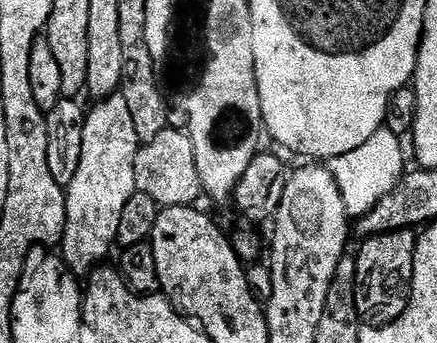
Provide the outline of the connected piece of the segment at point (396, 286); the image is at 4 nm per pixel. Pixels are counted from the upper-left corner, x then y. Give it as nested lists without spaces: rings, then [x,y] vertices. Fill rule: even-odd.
[[[408,229],[362,240],[363,248],[355,255],[355,308],[364,324],[384,327],[405,313],[411,299],[416,238],[416,232]]]

